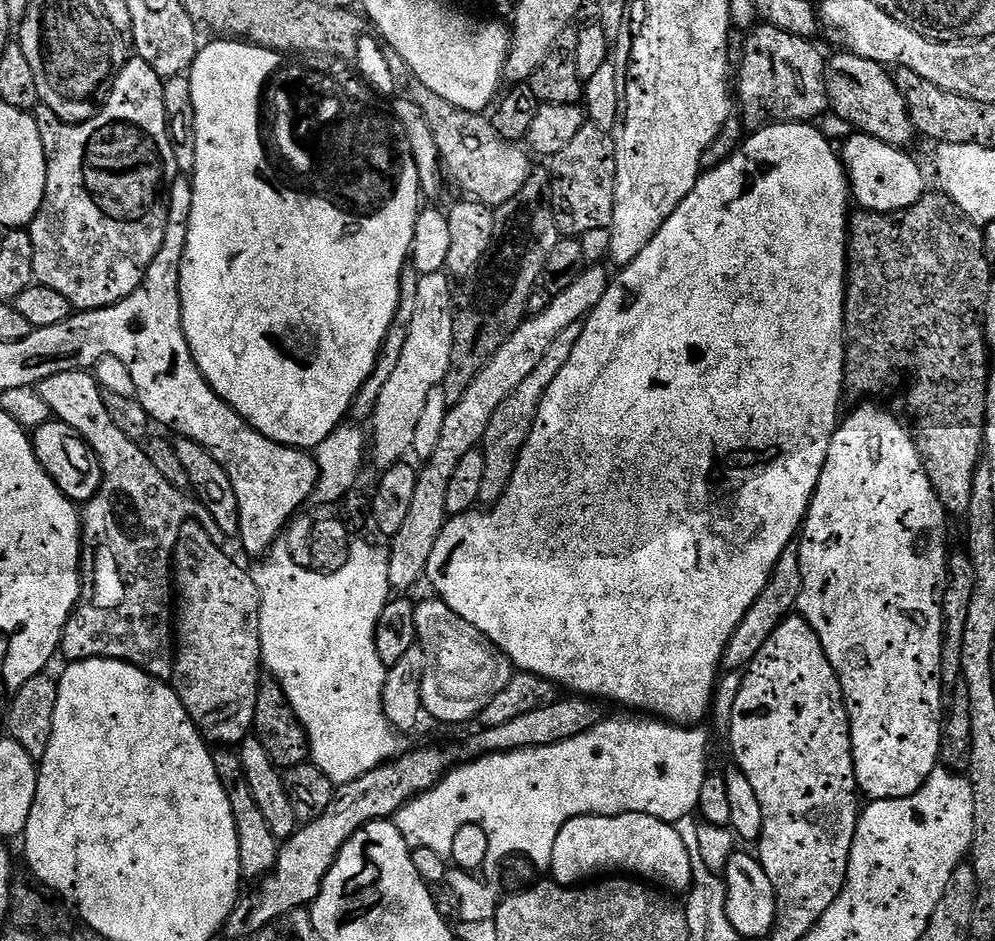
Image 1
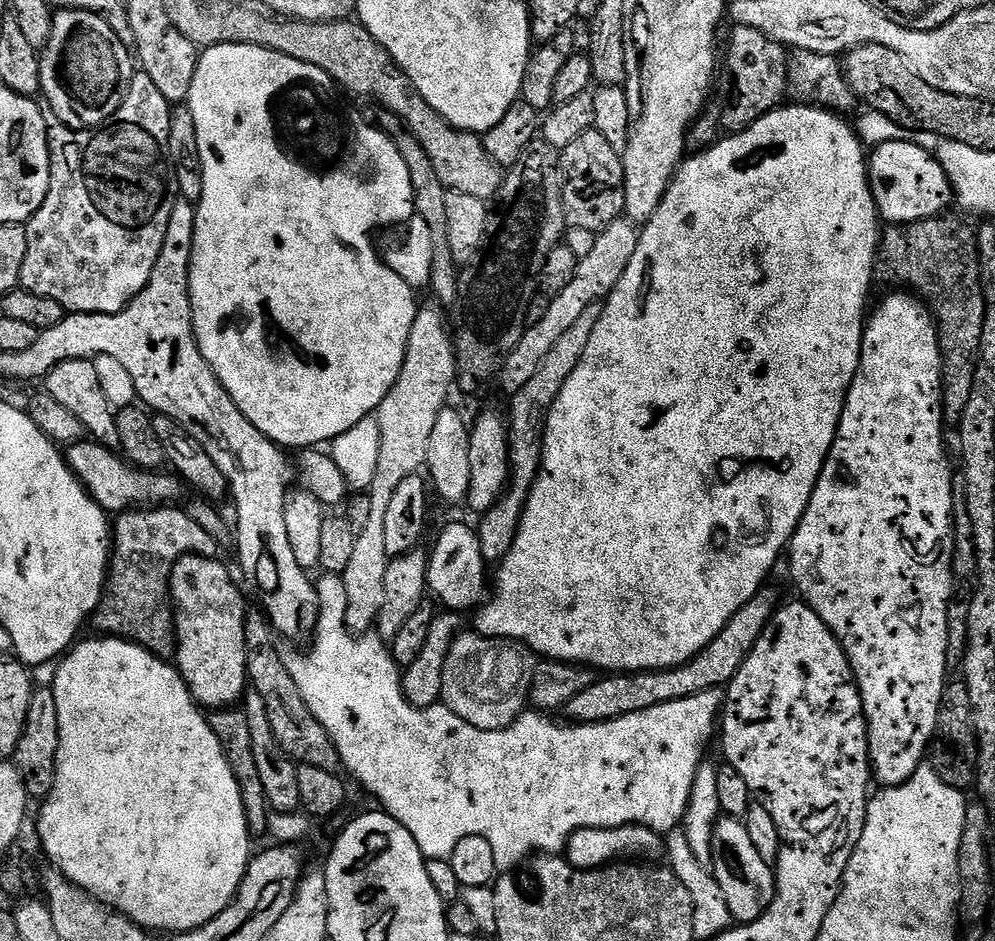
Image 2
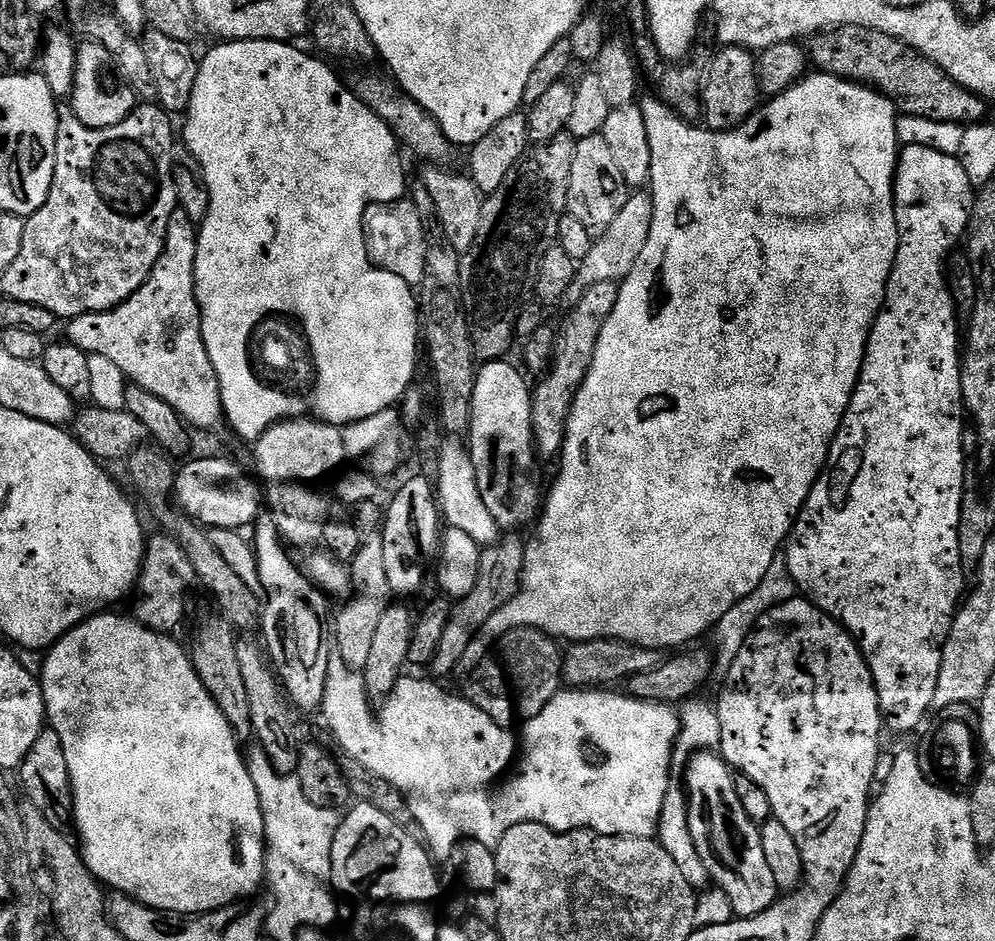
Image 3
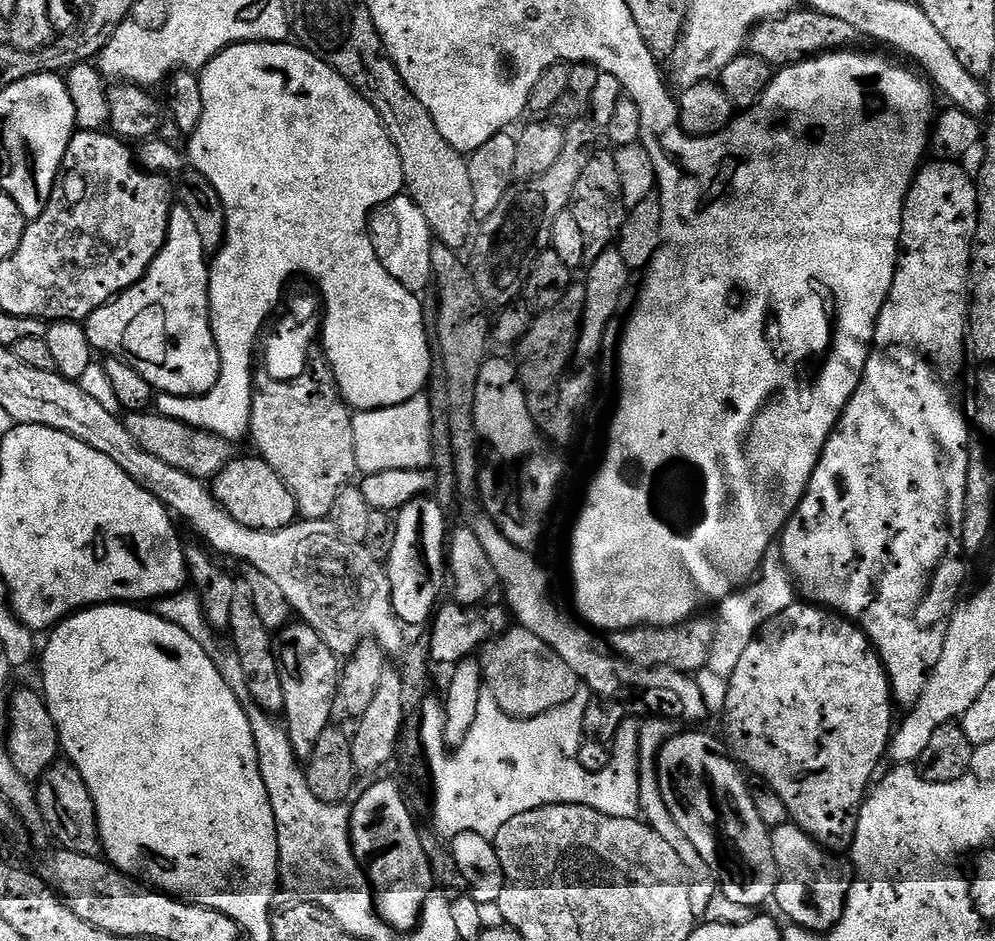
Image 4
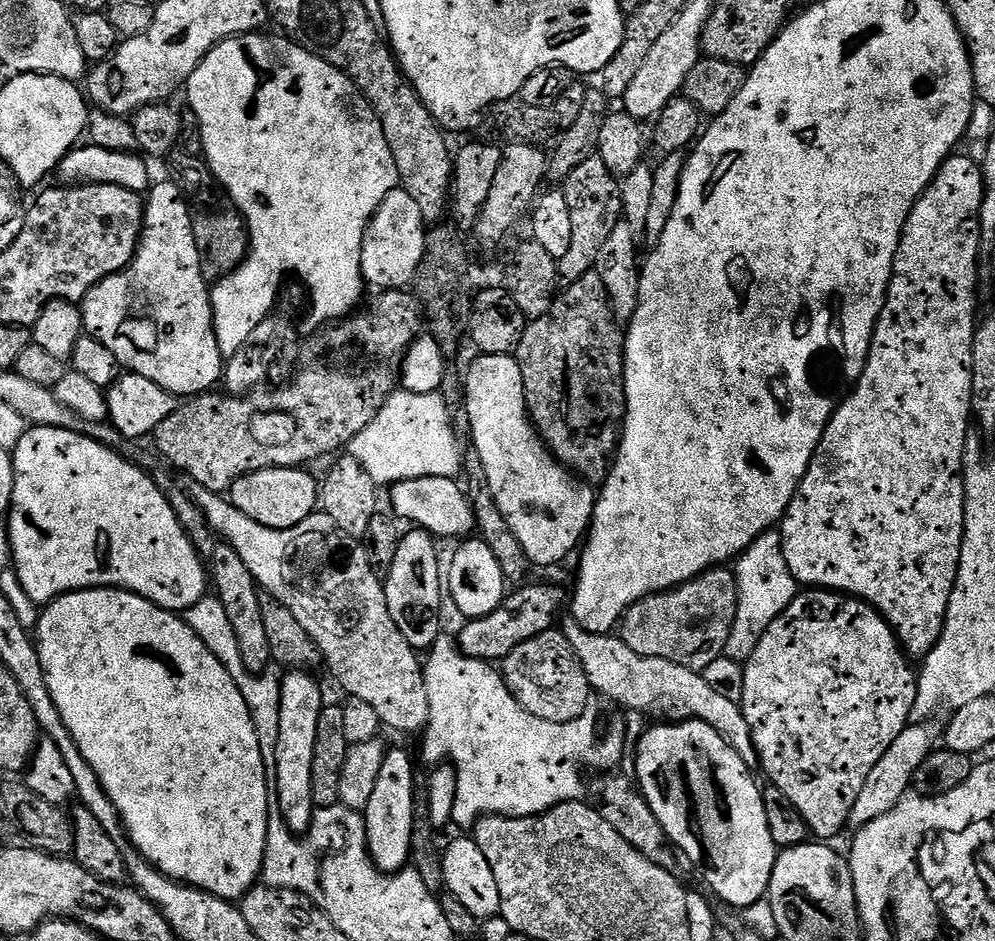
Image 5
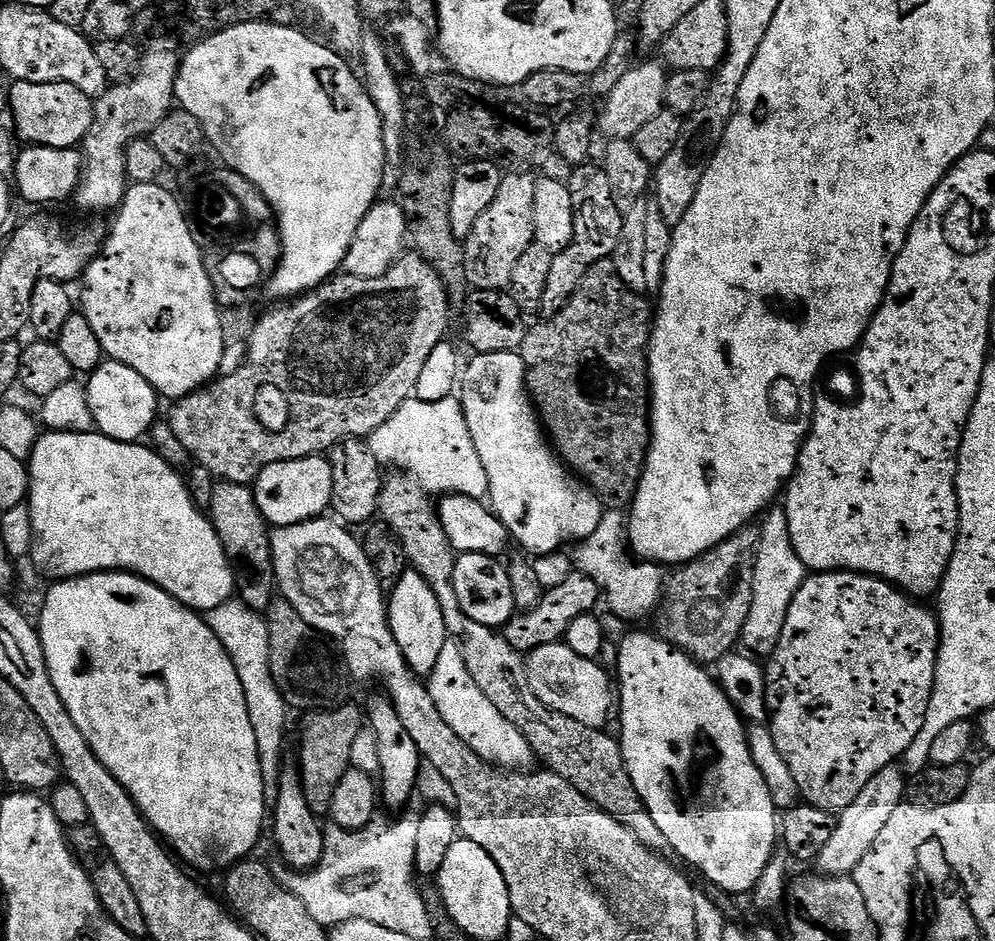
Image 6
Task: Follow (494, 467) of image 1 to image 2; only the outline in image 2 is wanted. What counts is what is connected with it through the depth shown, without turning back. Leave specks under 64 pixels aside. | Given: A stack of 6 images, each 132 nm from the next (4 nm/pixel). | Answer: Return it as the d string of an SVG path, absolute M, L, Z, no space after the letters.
M581 322L574 325L558 342L554 342L554 348L550 350L534 370L534 378L526 382L511 397L512 409L506 415L506 427L508 430L508 482L504 493L499 496L491 510L479 517L478 539L480 552L485 561L499 562L512 548L516 532L520 529L520 519L524 513L524 507L528 501L530 490L534 486L537 474L540 473L540 459L544 453L544 421L548 418L548 411L558 398L566 378L570 378L572 371L578 366L578 362L584 353L584 347L588 341L588 335L592 333L592 324Z

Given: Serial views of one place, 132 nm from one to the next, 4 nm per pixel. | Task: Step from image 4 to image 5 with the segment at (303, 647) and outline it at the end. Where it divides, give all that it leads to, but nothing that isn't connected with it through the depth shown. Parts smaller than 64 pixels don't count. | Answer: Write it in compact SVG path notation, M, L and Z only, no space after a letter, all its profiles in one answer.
M292 670L280 680L282 714L278 726L278 743L275 751L275 770L272 782L278 790L279 809L289 829L303 835L312 824L316 811L313 802L314 747L318 742L318 718L326 706L324 692L308 670Z

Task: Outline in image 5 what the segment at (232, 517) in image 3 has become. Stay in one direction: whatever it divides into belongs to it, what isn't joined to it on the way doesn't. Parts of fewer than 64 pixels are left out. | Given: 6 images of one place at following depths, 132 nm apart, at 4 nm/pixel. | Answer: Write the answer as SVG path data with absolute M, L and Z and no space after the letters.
M303 467L267 468L238 478L230 489L230 499L246 518L254 518L267 528L286 530L298 526L298 522L309 519L318 508L318 480Z

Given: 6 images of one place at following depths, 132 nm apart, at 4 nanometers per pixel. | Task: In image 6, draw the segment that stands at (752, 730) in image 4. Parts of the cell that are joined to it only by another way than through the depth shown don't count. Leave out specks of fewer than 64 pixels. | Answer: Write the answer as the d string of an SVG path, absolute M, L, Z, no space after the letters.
M818 572L809 575L794 594L790 602L790 610L786 614L786 622L782 626L780 640L766 664L766 687L763 699L768 699L768 712L772 715L770 727L772 737L786 766L790 766L790 774L794 774L794 782L809 805L820 808L829 814L839 814L844 811L854 798L883 768L895 765L914 742L926 714L927 704L930 702L931 690L936 677L936 659L940 653L940 621L937 613L923 608L923 603L903 593L895 584L881 580L878 576L863 576L861 572Z

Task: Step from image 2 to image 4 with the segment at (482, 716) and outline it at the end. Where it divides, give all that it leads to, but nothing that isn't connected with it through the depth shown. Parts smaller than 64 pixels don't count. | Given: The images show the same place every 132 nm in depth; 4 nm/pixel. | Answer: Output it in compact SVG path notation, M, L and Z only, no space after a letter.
M512 626L497 640L500 641L493 646L488 661L486 659L483 661L482 684L502 711L513 720L529 720L535 716L546 714L550 710L570 702L574 698L574 694L581 691L582 685L580 679L574 674L574 670L570 670L570 666L566 666L566 662L562 662L562 658L558 658L558 654L554 654L554 650L550 650L550 646L546 646L546 642L542 642L542 638L530 634L530 630Z

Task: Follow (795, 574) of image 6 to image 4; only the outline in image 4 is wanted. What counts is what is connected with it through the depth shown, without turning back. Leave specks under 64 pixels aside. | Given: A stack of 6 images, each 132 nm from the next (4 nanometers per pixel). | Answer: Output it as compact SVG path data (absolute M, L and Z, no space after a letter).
M779 543L772 544L762 558L759 572L743 588L730 593L726 599L720 601L718 605L720 613L715 613L714 616L716 622L714 646L710 646L707 668L718 675L732 676L742 654L746 654L750 642L754 642L761 628L778 614L782 614L782 610L797 603L797 600L798 589L788 572L788 567L784 565L784 552L780 549Z

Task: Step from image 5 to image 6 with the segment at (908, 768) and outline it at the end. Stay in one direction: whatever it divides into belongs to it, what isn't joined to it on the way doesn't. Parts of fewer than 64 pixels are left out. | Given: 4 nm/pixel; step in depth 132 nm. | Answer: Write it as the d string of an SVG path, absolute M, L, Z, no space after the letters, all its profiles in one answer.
M889 766L874 774L874 778L870 778L870 782L862 786L858 798L854 798L854 802L850 802L850 806L846 806L844 811L839 813L837 820L840 821L837 822L836 829L834 824L827 842L818 850L817 856L820 857L817 858L816 864L823 875L848 876L855 873L858 862L862 862L862 858L872 849L890 814L894 814L894 810L906 796L906 776L898 769L899 767Z

